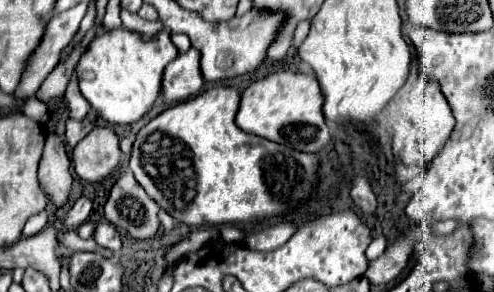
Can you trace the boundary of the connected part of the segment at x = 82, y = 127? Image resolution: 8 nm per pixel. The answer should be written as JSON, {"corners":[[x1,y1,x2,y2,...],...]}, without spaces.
{"corners":[[68,120,66,122,66,144,68,146,74,146,78,144,78,140,82,140,82,136,88,136,90,130,94,128,96,124,90,122,90,120]]}

